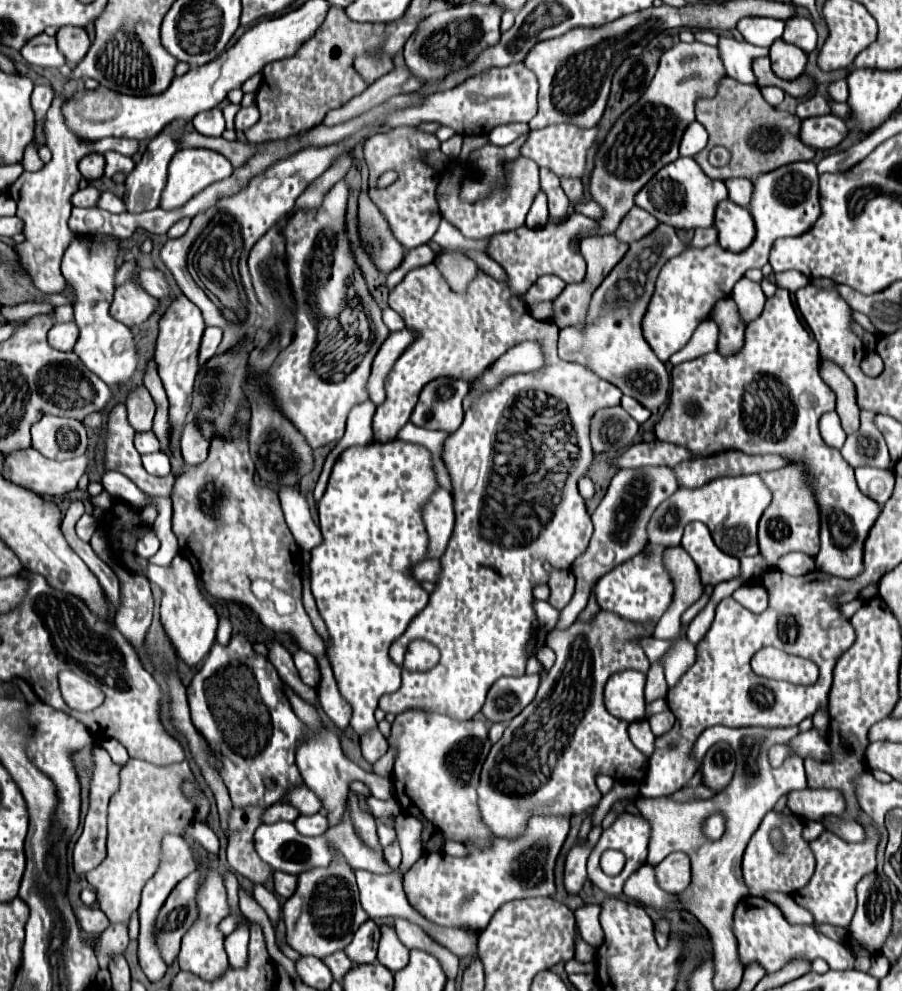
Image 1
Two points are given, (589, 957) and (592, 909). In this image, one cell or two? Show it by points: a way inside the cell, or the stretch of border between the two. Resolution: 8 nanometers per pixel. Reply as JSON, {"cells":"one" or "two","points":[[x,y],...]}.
{"cells":"two","points":[[577,933],[581,936],[581,939],[585,941],[585,943],[588,943],[589,945],[591,945],[591,947],[594,947],[596,950]]}

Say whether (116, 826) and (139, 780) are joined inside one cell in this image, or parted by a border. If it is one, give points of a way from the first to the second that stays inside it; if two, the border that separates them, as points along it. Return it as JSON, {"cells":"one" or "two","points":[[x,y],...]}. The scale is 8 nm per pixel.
{"cells":"one","points":[[123,822]]}

